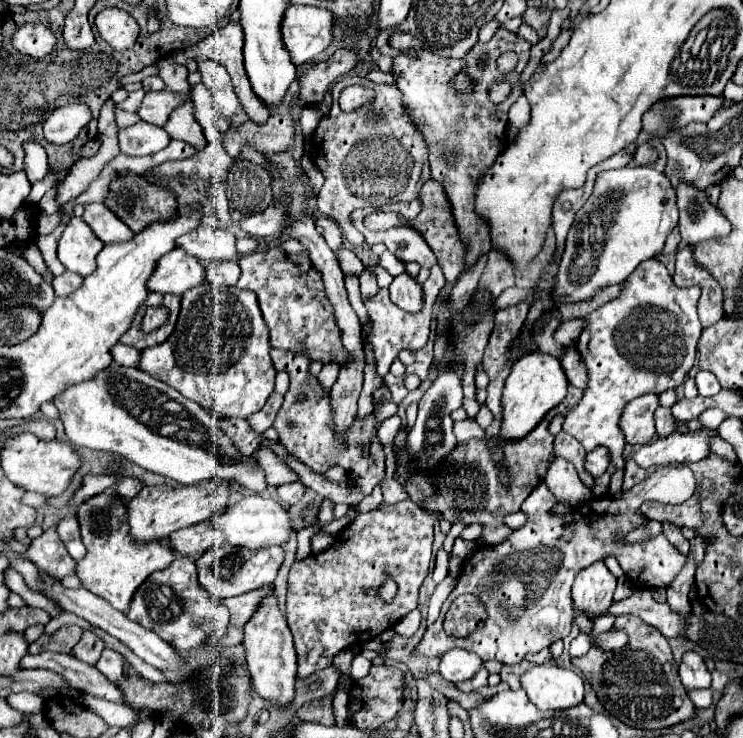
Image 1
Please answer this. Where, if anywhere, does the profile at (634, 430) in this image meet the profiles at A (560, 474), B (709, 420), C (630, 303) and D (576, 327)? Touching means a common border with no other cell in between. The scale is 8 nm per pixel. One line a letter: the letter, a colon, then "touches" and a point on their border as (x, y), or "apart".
A: apart
B: apart
C: touches (630, 401)
D: apart

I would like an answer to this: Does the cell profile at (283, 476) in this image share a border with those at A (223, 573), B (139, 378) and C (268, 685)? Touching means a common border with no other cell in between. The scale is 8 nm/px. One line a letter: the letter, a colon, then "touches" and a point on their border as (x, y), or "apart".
A: apart
B: touches (262, 469)
C: apart

